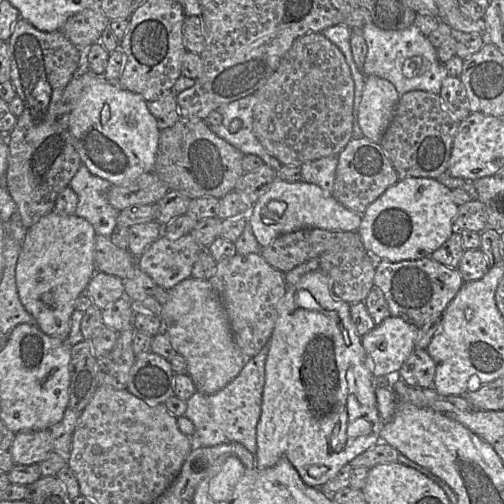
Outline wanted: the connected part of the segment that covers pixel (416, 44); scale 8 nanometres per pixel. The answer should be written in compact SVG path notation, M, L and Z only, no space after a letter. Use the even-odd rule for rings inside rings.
M368 23L361 28L361 33L367 46L361 70L365 76L375 75L390 81L400 96L412 90L440 93L447 71L437 56L437 49L415 25L403 30L383 30Z

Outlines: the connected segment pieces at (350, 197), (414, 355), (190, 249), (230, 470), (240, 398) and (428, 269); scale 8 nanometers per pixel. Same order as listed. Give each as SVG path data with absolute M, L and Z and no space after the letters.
M352 138L338 154L338 164L332 196L344 207L363 214L366 208L387 188L398 182L398 174L379 143Z
M415 348L396 376L411 387L430 388L434 382L435 362L426 349Z
M190 233L180 237L162 234L138 257L137 266L156 285L170 290L191 277L193 264L203 249Z
M236 456L227 457L221 470L209 481L208 493L215 501L228 499L245 472L245 467Z
M269 342L249 359L239 374L226 386L213 394L196 391L186 400L184 416L194 425L192 439L197 446L217 446L225 443L239 443L250 453L257 449L256 427L261 415L262 393L265 384L265 362Z
M431 256L416 260L390 262L377 260L374 285L380 288L390 314L421 328L444 310L464 283L458 268L450 268Z

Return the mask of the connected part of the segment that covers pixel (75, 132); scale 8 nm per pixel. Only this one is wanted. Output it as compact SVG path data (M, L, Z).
M90 47L78 48L80 60L75 75L81 76L82 92L76 106L70 112L68 130L82 164L91 174L109 181L112 185L125 186L140 175L153 171L160 130L141 95L120 87L117 82L109 82L103 75L97 75L89 69L89 49Z

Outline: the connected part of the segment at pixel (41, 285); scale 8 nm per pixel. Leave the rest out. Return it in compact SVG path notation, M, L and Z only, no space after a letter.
M55 211L27 230L16 264L17 292L36 326L51 337L65 341L69 335L76 299L96 272L95 236L92 225L84 218L60 215Z

